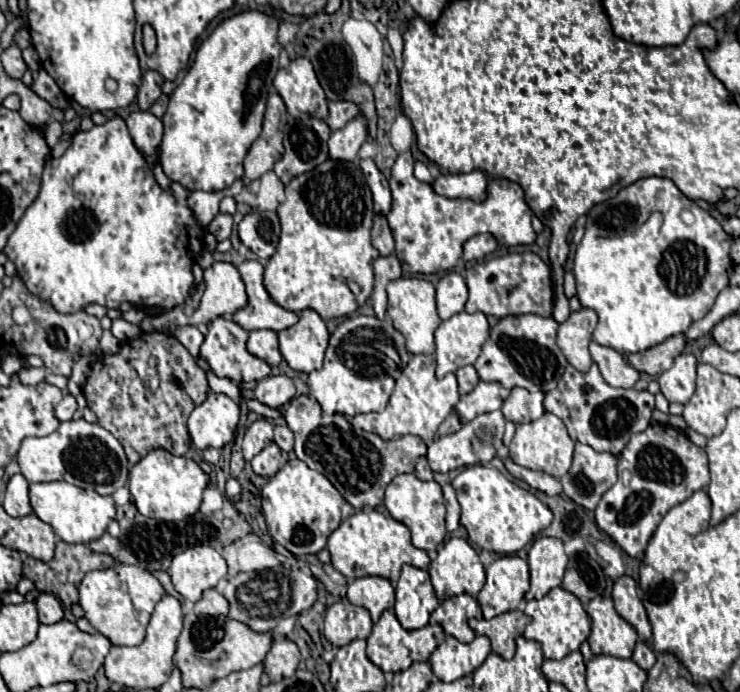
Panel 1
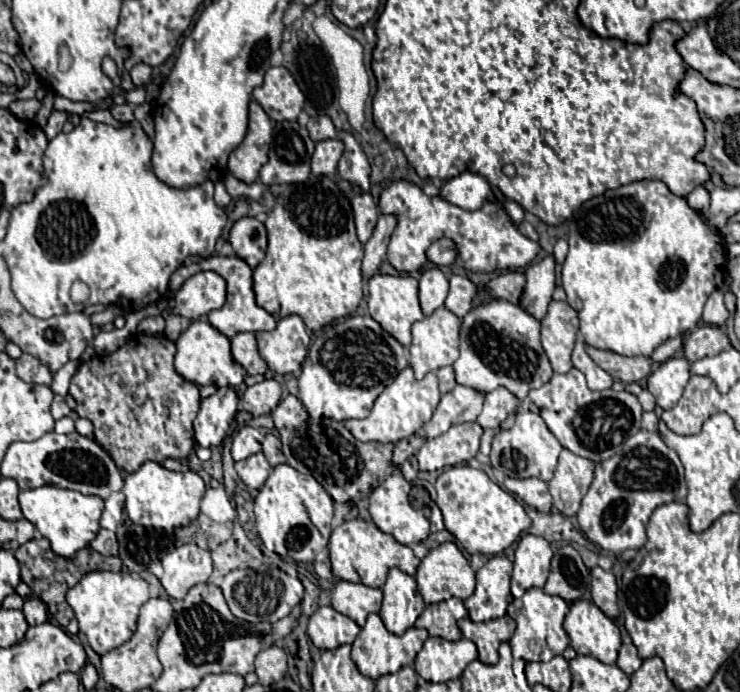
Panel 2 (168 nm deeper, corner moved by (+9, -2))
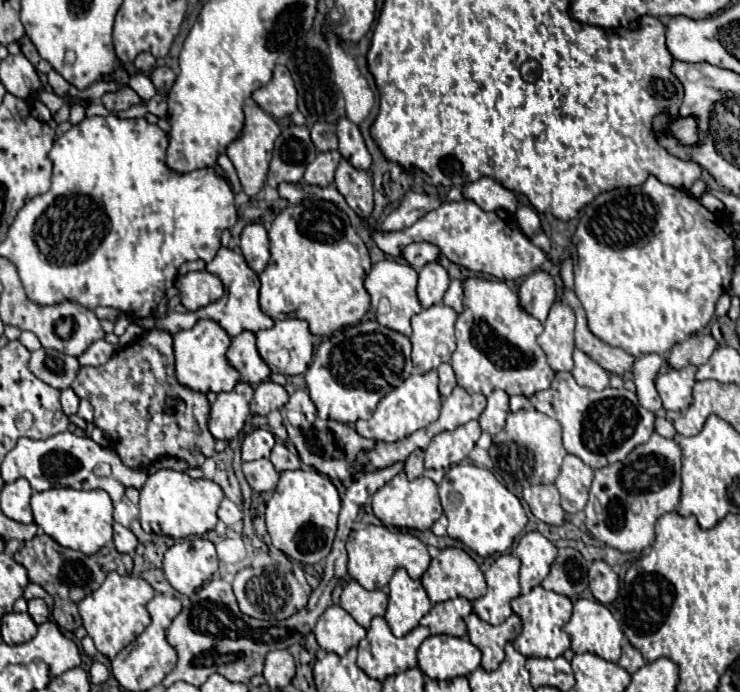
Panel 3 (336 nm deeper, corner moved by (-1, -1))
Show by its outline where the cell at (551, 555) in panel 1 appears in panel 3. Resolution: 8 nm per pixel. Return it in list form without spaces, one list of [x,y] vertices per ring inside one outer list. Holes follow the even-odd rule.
[[[538,531],[522,535],[516,545],[514,555],[522,561],[520,567],[520,587],[522,593],[528,593],[532,587],[540,585],[548,575],[552,561],[556,559],[556,547]]]

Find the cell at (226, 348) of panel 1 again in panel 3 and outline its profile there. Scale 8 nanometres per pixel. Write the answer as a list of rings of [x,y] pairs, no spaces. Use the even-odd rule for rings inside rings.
[[[200,319],[192,329],[172,335],[174,339],[174,359],[176,359],[176,379],[180,385],[194,389],[198,393],[222,393],[232,391],[238,383],[238,371],[226,361],[226,351],[230,347],[228,333],[210,319]]]

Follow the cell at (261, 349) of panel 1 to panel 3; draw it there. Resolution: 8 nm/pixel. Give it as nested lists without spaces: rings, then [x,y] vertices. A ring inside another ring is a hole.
[[[244,331],[232,339],[226,359],[228,365],[240,373],[240,381],[244,383],[262,383],[270,377],[270,369],[256,349],[256,337],[252,331]]]

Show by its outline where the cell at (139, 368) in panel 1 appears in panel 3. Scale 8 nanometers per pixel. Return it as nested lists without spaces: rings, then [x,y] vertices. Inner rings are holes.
[[[152,329],[132,345],[120,349],[108,363],[98,367],[80,367],[76,381],[72,383],[74,393],[80,399],[88,399],[94,407],[94,425],[100,427],[106,439],[126,467],[146,469],[158,457],[184,459],[188,467],[200,467],[208,457],[214,455],[214,437],[208,429],[210,403],[204,393],[196,393],[180,385],[174,377],[174,353],[172,335],[162,329]]]

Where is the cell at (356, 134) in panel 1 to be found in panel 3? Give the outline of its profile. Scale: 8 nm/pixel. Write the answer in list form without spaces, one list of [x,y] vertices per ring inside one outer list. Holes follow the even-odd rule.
[[[338,151],[318,153],[318,157],[306,167],[302,181],[306,185],[318,185],[318,187],[326,187],[326,185],[334,183],[334,171],[336,171],[340,159],[342,159],[342,155]]]

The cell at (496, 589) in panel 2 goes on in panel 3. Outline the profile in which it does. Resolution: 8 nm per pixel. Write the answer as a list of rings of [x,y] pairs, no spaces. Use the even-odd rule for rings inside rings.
[[[504,553],[484,573],[488,591],[484,597],[472,603],[474,613],[482,621],[490,625],[498,625],[512,615],[510,601],[520,595],[518,569],[520,569],[520,559],[514,557],[512,553]]]

